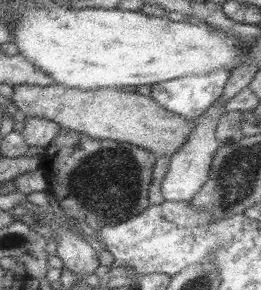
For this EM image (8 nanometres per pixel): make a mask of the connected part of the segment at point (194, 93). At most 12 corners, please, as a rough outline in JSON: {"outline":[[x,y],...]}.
{"outline":[[230,69],[153,84],[149,95],[196,119],[222,96]]}

